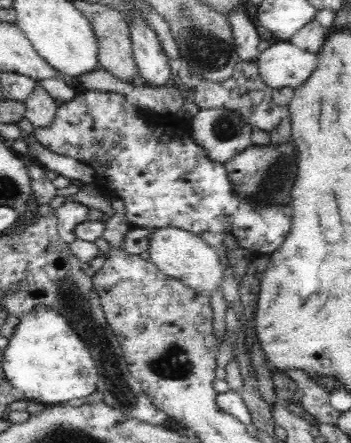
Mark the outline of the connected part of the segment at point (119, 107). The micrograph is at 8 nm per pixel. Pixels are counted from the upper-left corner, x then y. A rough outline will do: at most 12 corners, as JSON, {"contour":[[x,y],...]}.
{"contour":[[89,90],[34,136],[135,227],[270,255],[292,206],[234,193],[189,120]]}

